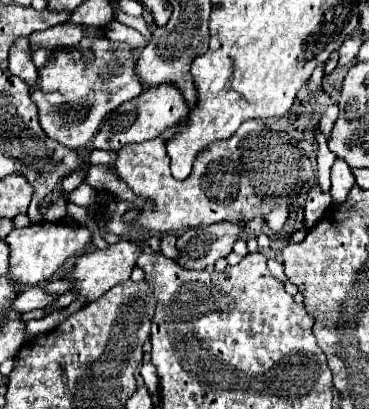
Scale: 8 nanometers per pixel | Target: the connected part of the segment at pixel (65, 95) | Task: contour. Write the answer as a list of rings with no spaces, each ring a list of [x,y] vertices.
[[[103,39],[93,45],[93,55],[93,61],[83,61],[77,51],[57,53],[55,59],[49,59],[49,63],[39,69],[37,89],[31,89],[43,131],[69,149],[83,147],[99,131],[109,111],[143,91],[135,73],[135,53],[127,45]]]

